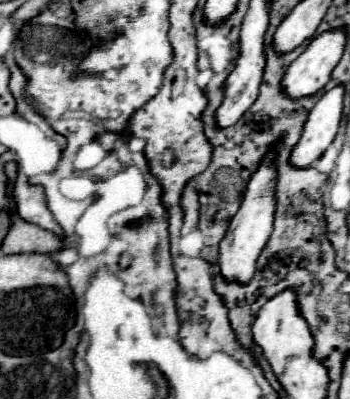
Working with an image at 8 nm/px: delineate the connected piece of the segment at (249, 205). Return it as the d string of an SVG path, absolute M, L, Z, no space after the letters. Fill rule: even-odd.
M273 153L265 155L265 161L261 163L261 167L253 173L247 191L245 191L245 199L237 211L237 215L231 219L231 225L223 237L223 241L219 243L219 269L221 269L221 277L229 283L239 283L239 285L247 285L257 269L257 257L263 251L263 247L269 241L271 229L273 229L273 211L275 211L275 203L273 203Z

